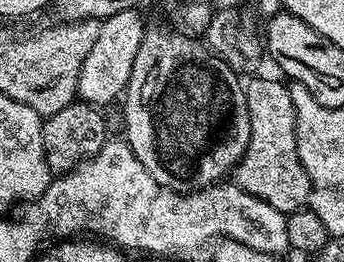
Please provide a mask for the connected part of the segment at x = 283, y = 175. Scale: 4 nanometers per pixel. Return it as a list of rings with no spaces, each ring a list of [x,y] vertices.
[[[258,77],[248,85],[248,100],[250,102],[250,142],[246,154],[238,160],[236,183],[241,189],[247,189],[256,199],[264,199],[276,211],[287,215],[297,209],[307,208],[310,199],[310,180],[308,171],[300,163],[300,155],[296,151],[296,111],[292,107],[292,95],[289,88],[270,77]]]

